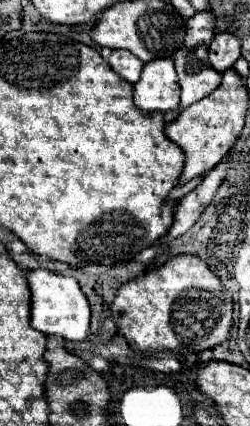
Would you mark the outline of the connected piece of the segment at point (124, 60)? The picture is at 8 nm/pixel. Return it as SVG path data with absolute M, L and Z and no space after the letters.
M113 51L109 57L109 65L119 73L119 77L123 77L129 83L135 83L143 69L143 63L129 51Z

